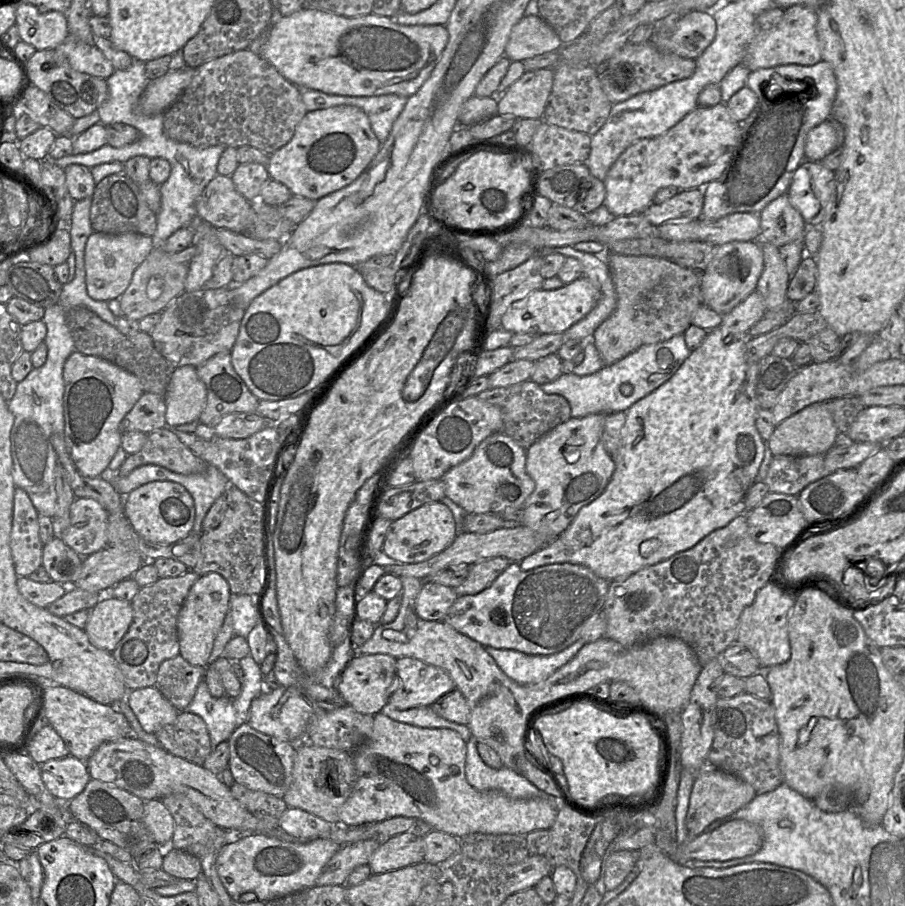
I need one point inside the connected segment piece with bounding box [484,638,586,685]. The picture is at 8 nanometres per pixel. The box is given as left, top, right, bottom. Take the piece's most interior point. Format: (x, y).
(524, 669)

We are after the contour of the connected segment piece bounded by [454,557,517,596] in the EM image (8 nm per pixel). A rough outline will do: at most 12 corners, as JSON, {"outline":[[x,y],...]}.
{"outline":[[496,557],[470,565],[458,596],[488,588],[512,563]]}

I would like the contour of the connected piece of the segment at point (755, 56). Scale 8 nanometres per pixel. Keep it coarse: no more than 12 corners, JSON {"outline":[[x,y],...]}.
{"outline":[[793,5],[759,30],[741,64],[752,72],[821,60],[815,11]]}

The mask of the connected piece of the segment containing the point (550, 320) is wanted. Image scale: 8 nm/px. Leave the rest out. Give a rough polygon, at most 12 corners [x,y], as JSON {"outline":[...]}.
{"outline":[[583,276],[539,289],[502,317],[512,333],[563,333],[597,305]]}

